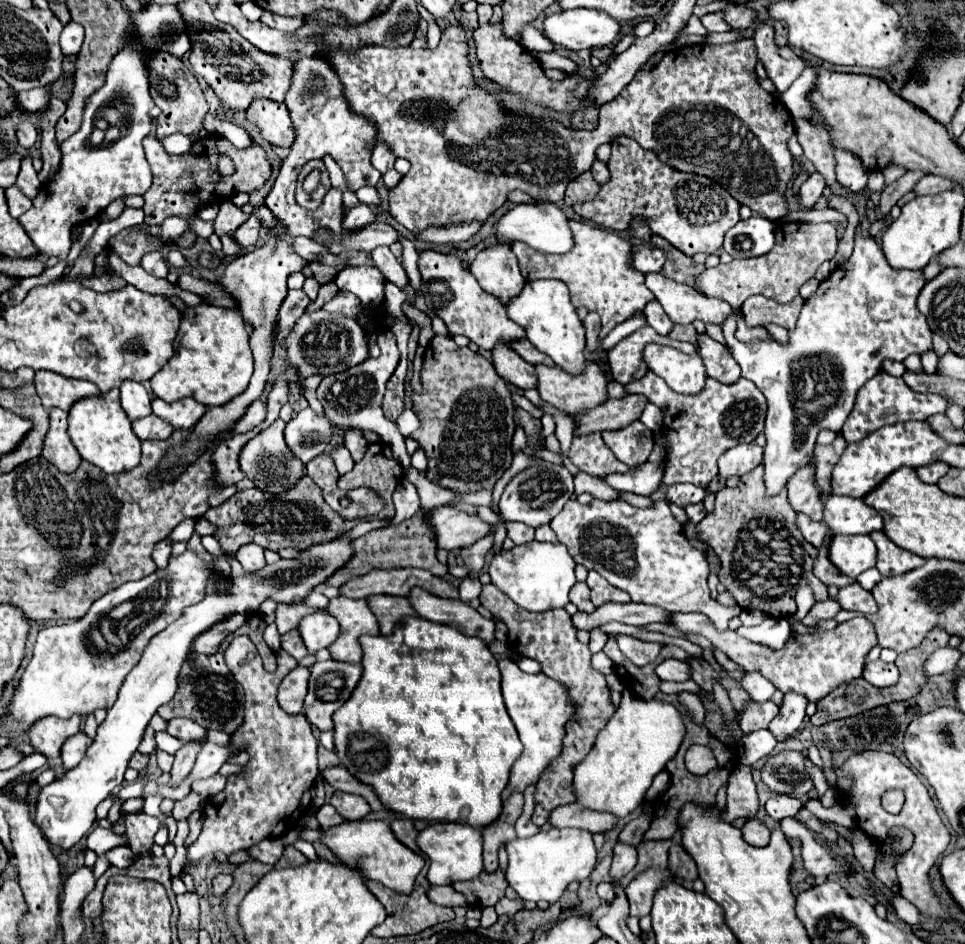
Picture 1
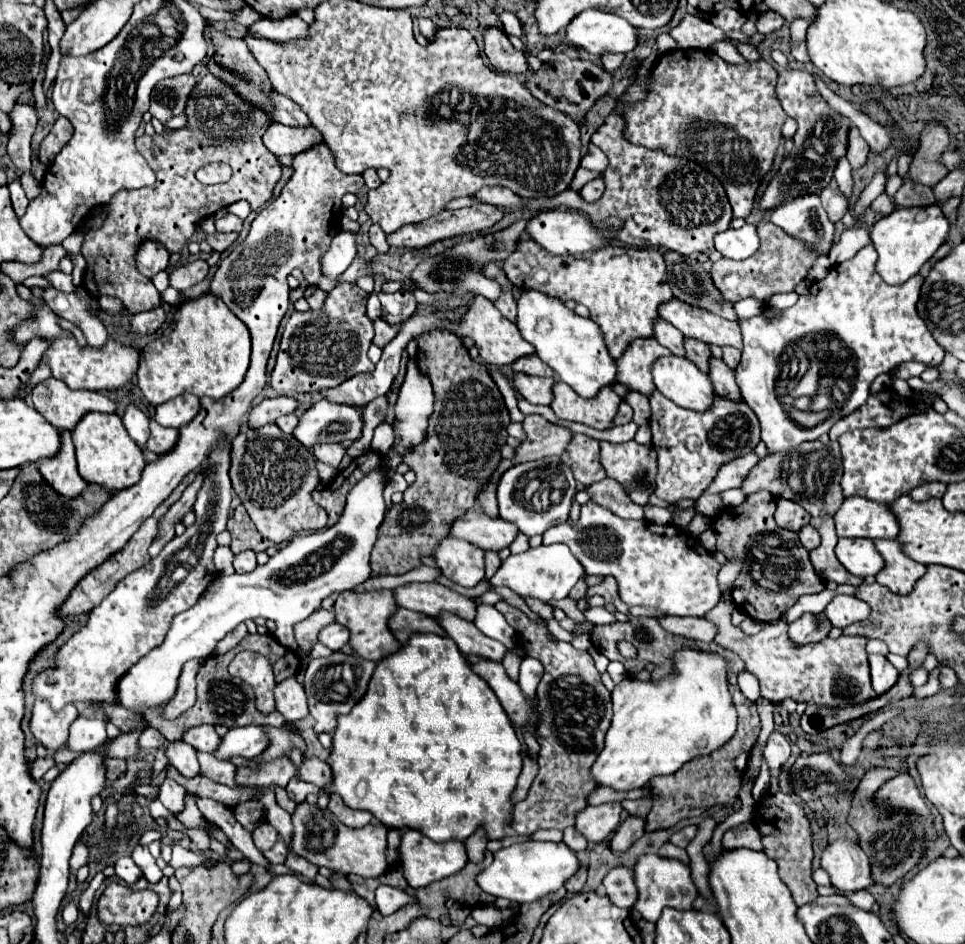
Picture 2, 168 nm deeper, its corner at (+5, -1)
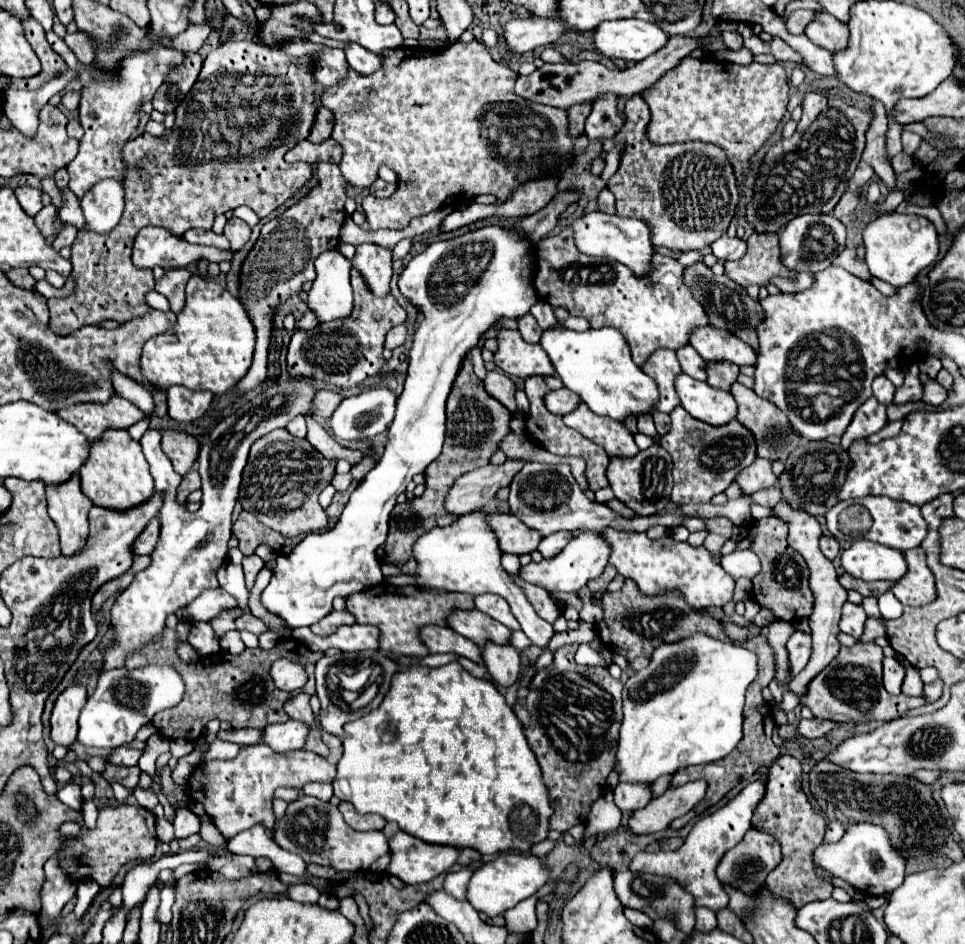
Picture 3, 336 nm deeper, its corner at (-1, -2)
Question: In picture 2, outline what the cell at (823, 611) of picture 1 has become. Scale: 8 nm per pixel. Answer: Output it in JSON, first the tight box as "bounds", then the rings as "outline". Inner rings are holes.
{"bounds":[789,613,831,647],"outline":[[[805,613],[801,615],[797,621],[789,623],[789,641],[795,645],[795,647],[801,647],[801,645],[807,645],[807,643],[815,643],[815,641],[821,641],[831,629],[831,623],[827,621],[827,629],[823,629],[823,633],[815,633],[815,629],[811,629],[811,613]]]}

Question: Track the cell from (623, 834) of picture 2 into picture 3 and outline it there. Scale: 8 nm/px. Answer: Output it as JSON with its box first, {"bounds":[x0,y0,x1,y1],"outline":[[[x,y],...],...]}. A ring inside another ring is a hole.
{"bounds":[629,780,705,834],"outline":[[[695,780],[679,788],[669,788],[663,796],[651,800],[645,808],[633,812],[633,816],[629,818],[629,830],[633,834],[651,834],[665,830],[671,820],[693,810],[703,800],[705,790],[705,780]]]}

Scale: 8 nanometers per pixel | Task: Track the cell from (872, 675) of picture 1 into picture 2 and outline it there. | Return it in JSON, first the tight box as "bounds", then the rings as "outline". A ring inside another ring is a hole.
{"bounds":[869,655,899,695],"outline":[[[869,655],[871,663],[871,679],[873,679],[873,689],[883,695],[887,693],[899,679],[899,671],[887,661],[883,655]]]}

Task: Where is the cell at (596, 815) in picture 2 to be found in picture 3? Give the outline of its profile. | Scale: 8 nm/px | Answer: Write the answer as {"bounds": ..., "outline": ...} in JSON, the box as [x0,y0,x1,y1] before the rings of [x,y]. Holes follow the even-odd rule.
{"bounds":[615,782,651,812],"outline":[[[619,782],[615,788],[615,804],[621,812],[627,810],[639,810],[651,800],[651,790],[647,784],[631,784],[631,782]]]}

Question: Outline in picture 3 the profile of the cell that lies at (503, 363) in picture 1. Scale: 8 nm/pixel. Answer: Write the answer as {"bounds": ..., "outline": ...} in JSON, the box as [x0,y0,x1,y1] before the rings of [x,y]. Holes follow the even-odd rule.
{"bounds":[545,386,581,414],"outline":[[[565,386],[559,390],[551,390],[545,396],[545,406],[553,414],[567,414],[567,412],[575,410],[579,402],[581,402],[581,398],[577,398],[577,394],[573,394],[573,390],[569,390]]]}

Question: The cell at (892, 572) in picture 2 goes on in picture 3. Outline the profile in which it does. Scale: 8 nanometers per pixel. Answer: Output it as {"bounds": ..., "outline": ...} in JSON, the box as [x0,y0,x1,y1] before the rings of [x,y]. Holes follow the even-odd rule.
{"bounds":[891,546,935,606],"outline":[[[921,546],[905,550],[907,572],[899,578],[891,592],[905,606],[925,606],[935,598],[935,578],[925,564],[925,550]]]}

